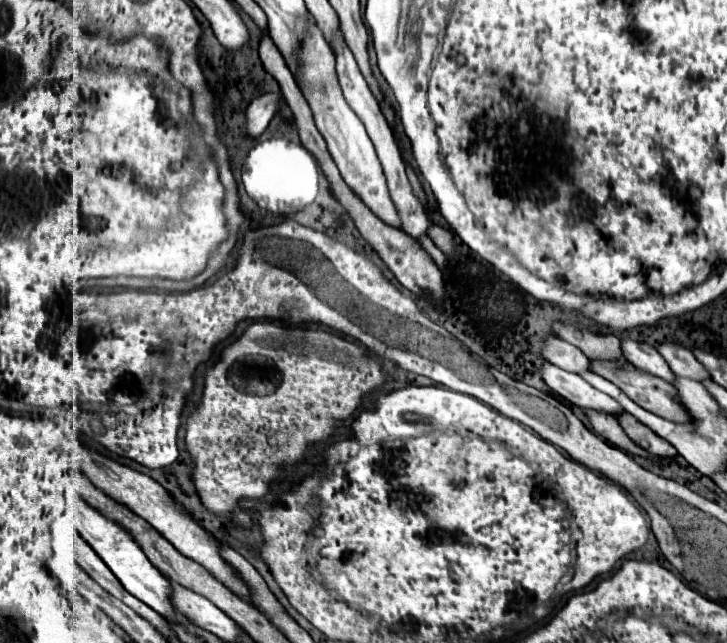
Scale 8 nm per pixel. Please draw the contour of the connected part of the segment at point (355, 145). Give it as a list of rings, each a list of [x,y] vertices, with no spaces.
[[[310,11],[306,13],[306,23],[308,23],[306,35],[304,35],[300,47],[294,51],[294,57],[296,57],[296,65],[298,65],[298,75],[296,75],[298,85],[300,85],[304,99],[308,101],[308,105],[312,109],[316,129],[324,137],[324,141],[328,145],[328,153],[332,155],[346,185],[368,205],[368,209],[372,209],[372,213],[378,219],[400,229],[400,219],[398,219],[396,207],[388,195],[386,179],[384,179],[380,161],[376,157],[376,151],[372,147],[372,141],[364,129],[364,123],[360,123],[358,115],[350,109],[350,105],[346,103],[346,99],[342,95],[332,49]]]

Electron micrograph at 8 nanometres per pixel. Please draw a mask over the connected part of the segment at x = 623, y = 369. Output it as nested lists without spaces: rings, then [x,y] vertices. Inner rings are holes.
[[[594,359],[590,363],[592,363],[590,369],[596,375],[602,375],[604,379],[610,379],[628,397],[632,397],[634,403],[648,409],[650,413],[656,413],[656,415],[660,415],[664,419],[670,419],[670,421],[676,421],[676,423],[682,423],[684,419],[688,419],[688,415],[684,415],[684,409],[680,407],[680,403],[676,403],[676,391],[668,381],[664,381],[656,375],[646,375],[644,371],[632,367],[632,363],[628,363],[628,361],[600,361],[600,359]]]

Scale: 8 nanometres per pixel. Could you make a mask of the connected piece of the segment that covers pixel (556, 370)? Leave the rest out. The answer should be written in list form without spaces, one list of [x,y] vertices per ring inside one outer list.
[[[542,363],[540,367],[540,375],[544,379],[544,383],[560,397],[564,397],[566,401],[570,401],[576,407],[588,407],[588,409],[598,409],[598,411],[608,411],[608,413],[622,413],[620,405],[616,401],[612,401],[608,395],[596,391],[594,387],[590,387],[588,383],[584,383],[584,379],[580,379],[580,375],[576,373],[568,373],[552,363]]]

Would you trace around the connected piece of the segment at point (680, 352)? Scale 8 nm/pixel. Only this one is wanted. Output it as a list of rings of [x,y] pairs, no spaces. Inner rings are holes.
[[[666,341],[656,345],[656,351],[666,359],[666,363],[670,365],[670,369],[676,375],[684,375],[688,379],[696,379],[696,381],[704,381],[710,379],[710,375],[704,371],[704,367],[694,359],[692,351],[682,347],[680,343],[674,341]]]

